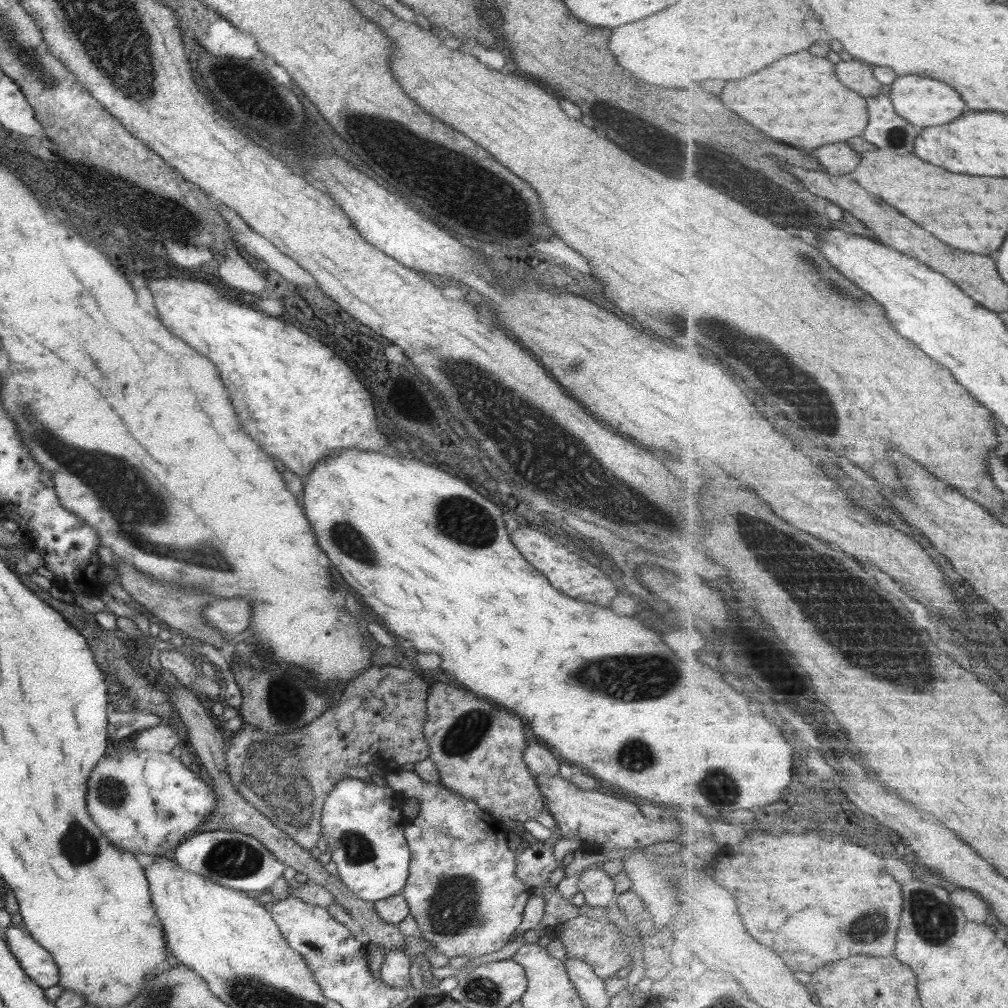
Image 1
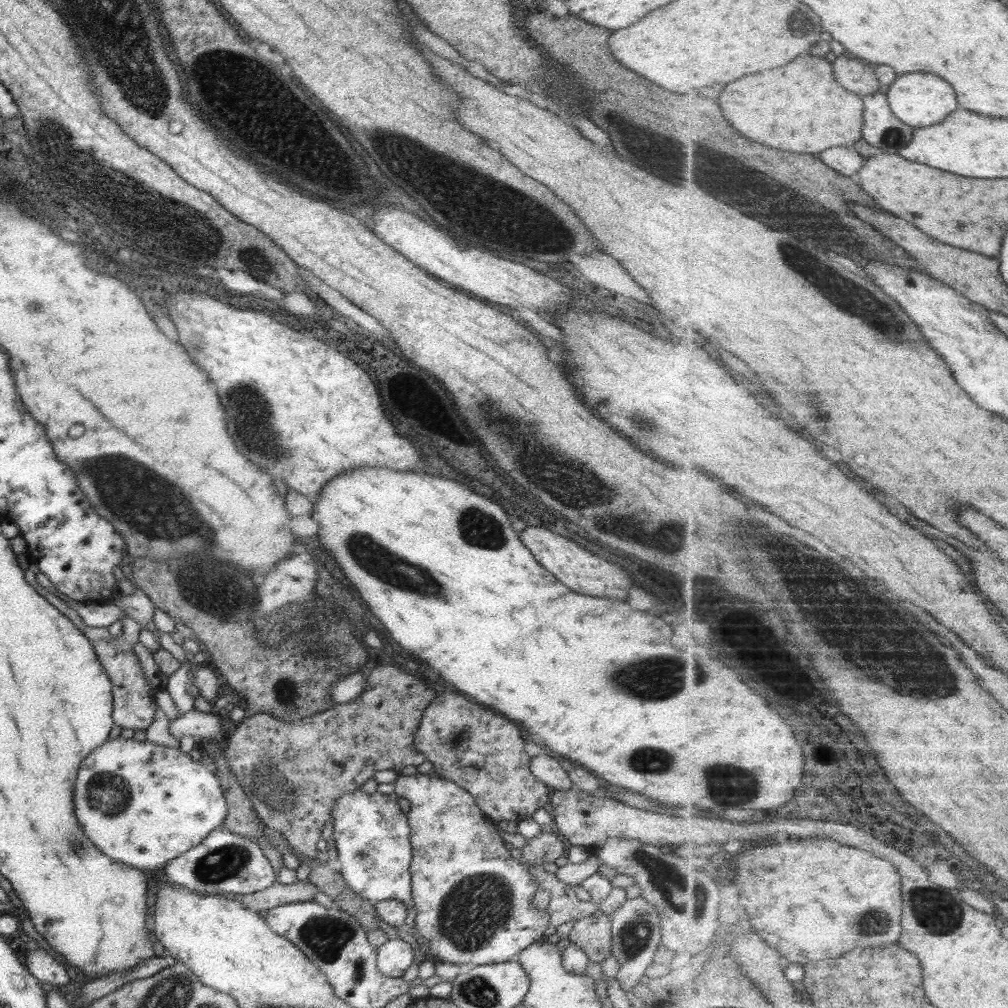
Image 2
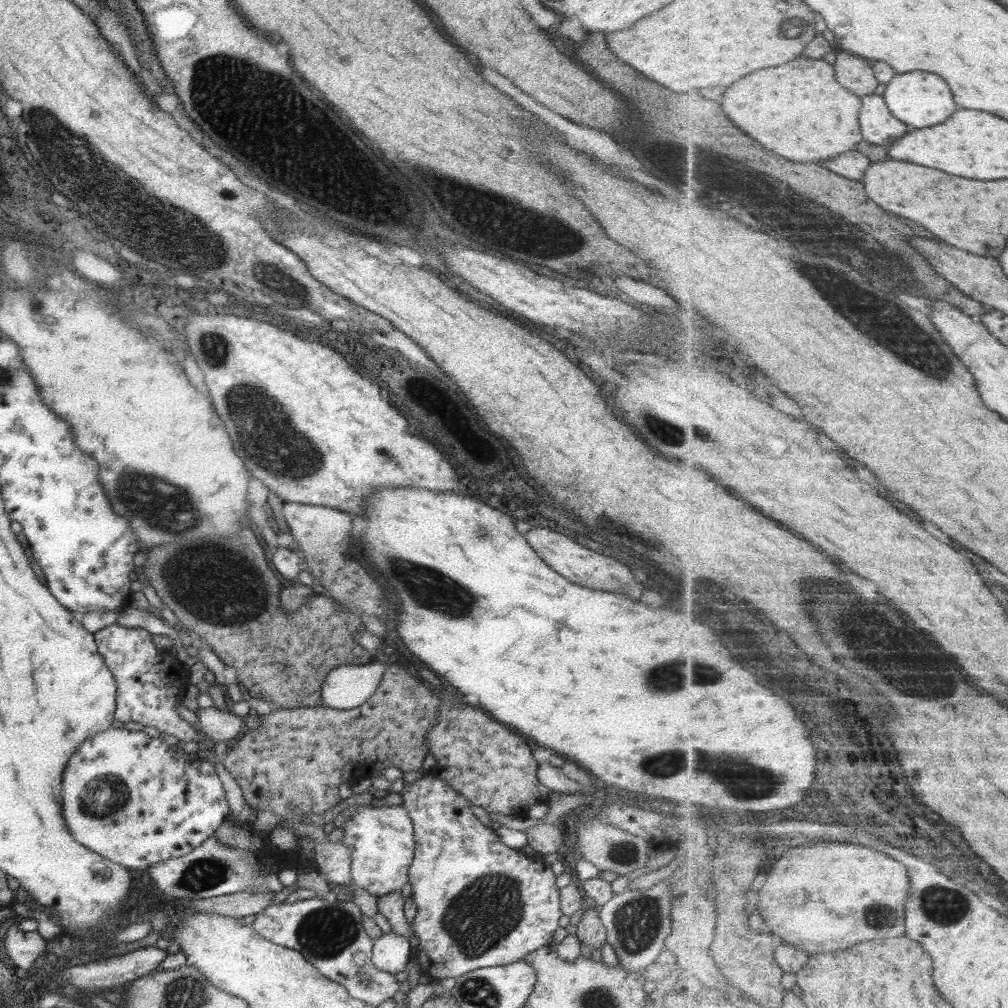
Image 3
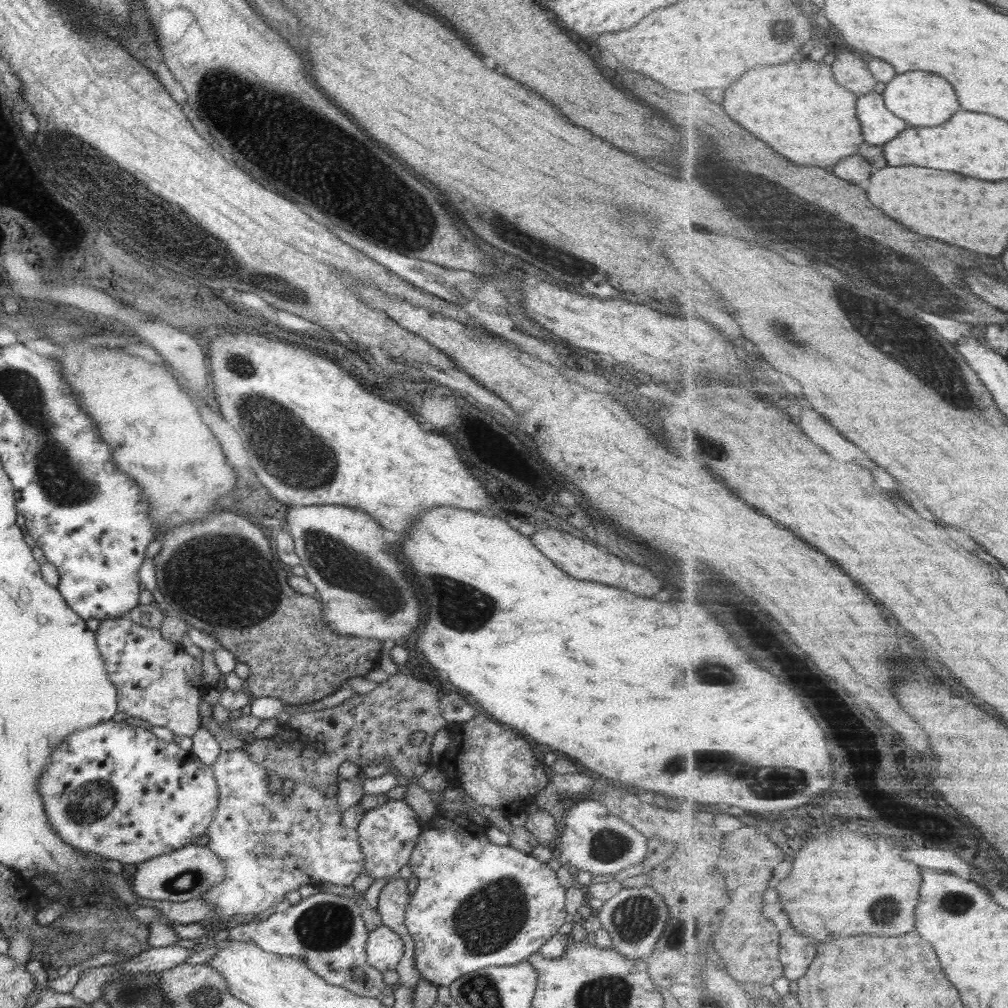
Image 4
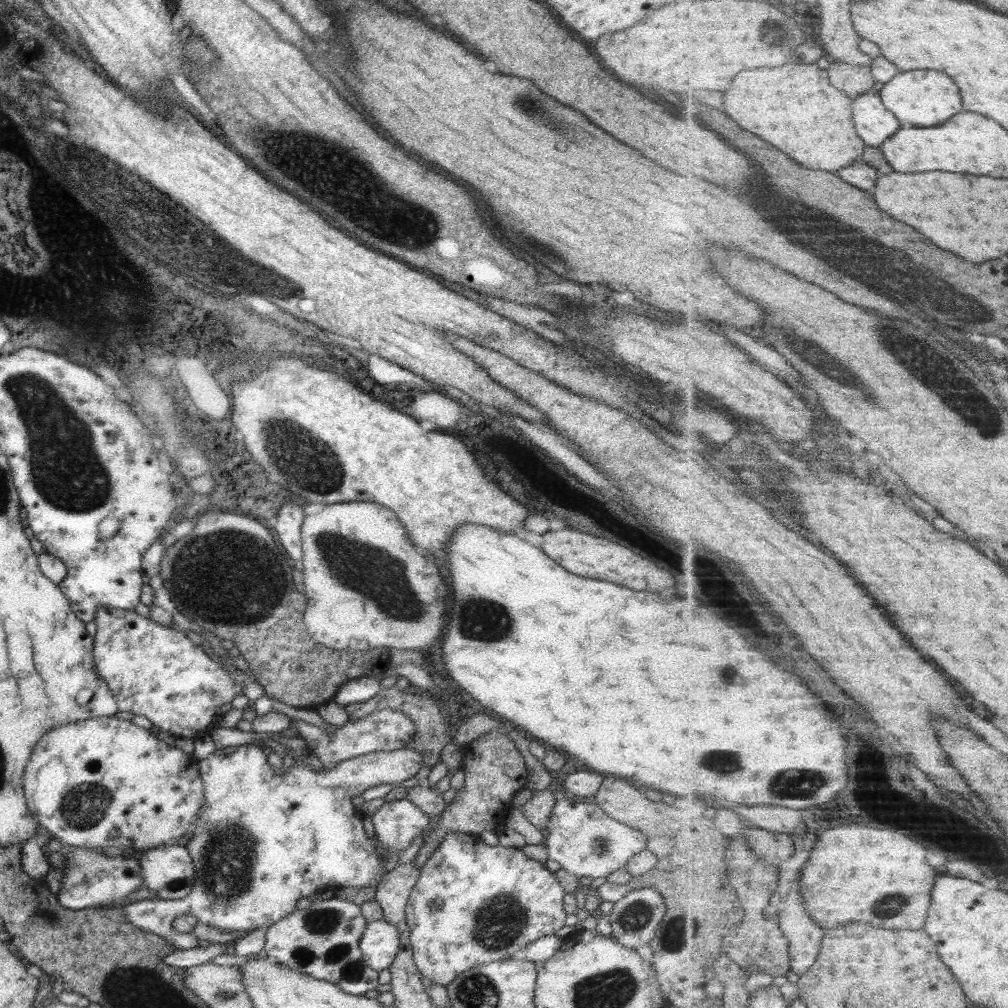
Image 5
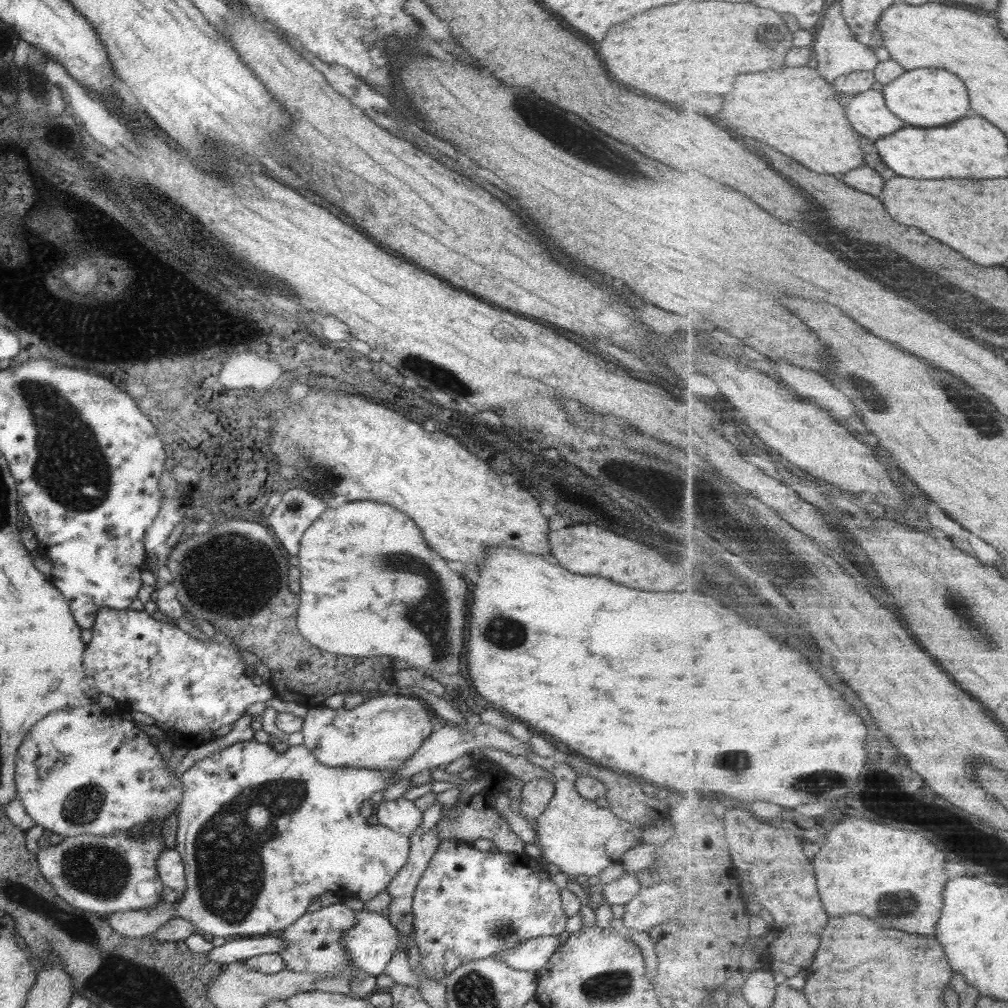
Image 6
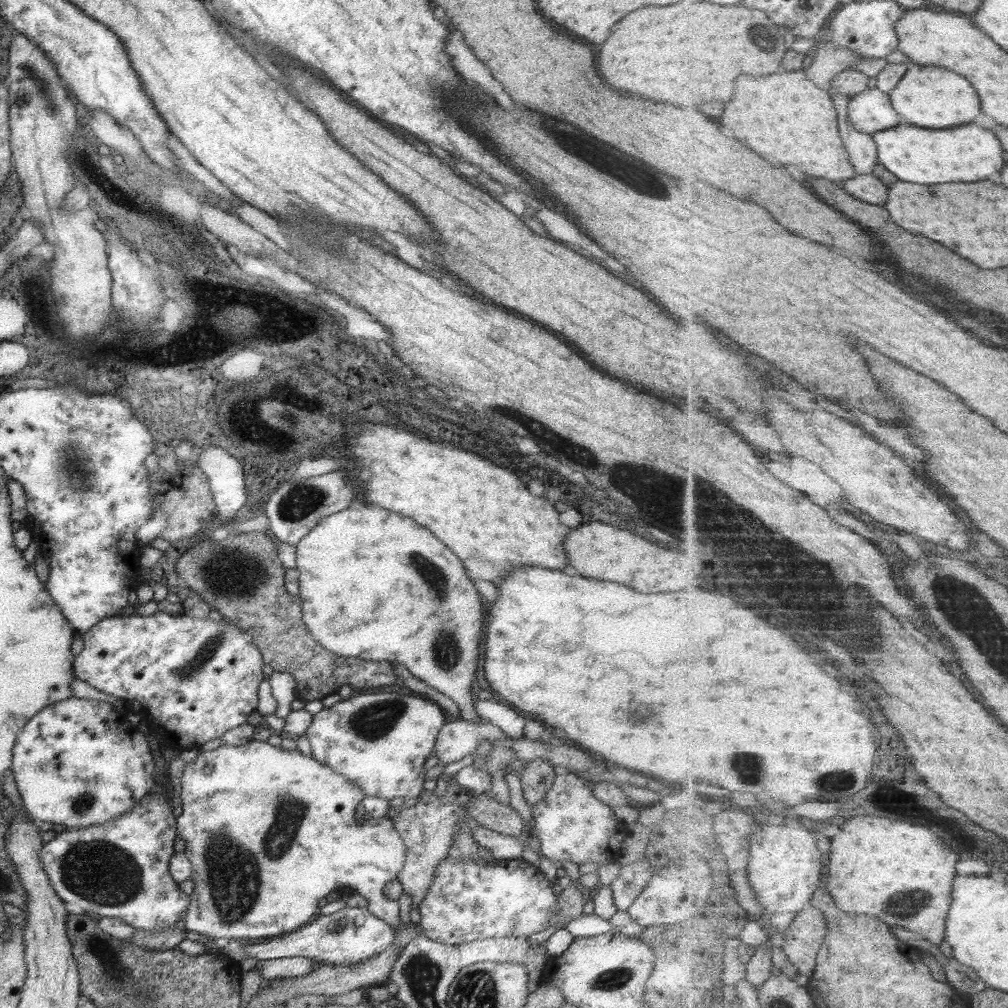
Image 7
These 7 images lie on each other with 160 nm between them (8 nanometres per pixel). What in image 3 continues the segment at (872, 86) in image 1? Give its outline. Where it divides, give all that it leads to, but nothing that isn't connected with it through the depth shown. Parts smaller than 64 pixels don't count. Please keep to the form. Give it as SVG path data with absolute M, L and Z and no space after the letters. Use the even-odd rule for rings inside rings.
M843 50L836 55L834 69L839 82L860 97L873 94L879 88L880 80L874 73L873 63L868 59Z

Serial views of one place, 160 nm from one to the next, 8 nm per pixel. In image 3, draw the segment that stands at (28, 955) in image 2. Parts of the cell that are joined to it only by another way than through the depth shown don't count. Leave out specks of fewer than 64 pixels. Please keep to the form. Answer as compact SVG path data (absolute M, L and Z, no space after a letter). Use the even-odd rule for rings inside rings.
M151 945L147 948L140 948L134 952L129 952L129 954L125 954L124 956L119 956L119 958L97 960L81 965L74 965L71 968L62 967L59 968L59 972L65 976L66 983L81 988L81 990L85 990L86 992L98 994L101 990L109 990L111 988L121 989L133 979L153 972L158 962L161 962L165 956L167 956L165 950L160 950Z

